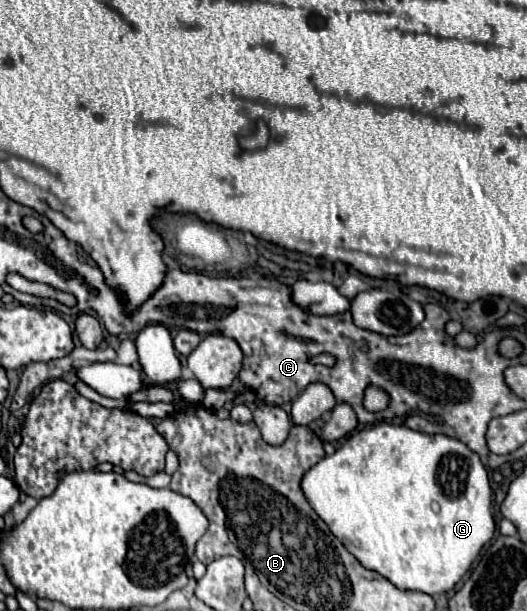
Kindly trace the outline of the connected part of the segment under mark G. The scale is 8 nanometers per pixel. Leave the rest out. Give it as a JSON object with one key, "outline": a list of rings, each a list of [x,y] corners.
{"outline":[[[381,423],[377,427],[371,429],[361,429],[355,431],[353,435],[349,435],[349,439],[345,439],[345,443],[333,453],[323,457],[317,465],[313,465],[301,479],[301,489],[305,499],[309,499],[309,505],[313,507],[313,511],[327,523],[329,531],[333,531],[333,535],[337,539],[341,539],[341,543],[347,547],[347,551],[351,555],[357,557],[357,561],[371,571],[377,571],[379,575],[383,575],[385,579],[389,579],[397,589],[403,591],[421,591],[427,595],[439,595],[439,593],[447,593],[449,589],[453,589],[461,577],[467,573],[467,569],[471,567],[471,563],[475,561],[475,557],[479,555],[481,547],[485,543],[489,543],[495,533],[495,525],[493,525],[493,512],[491,497],[493,490],[489,487],[489,477],[487,471],[483,467],[483,463],[479,461],[479,455],[473,453],[465,443],[447,437],[447,435],[423,435],[419,431],[413,431],[405,425],[391,425],[391,423]]]}

